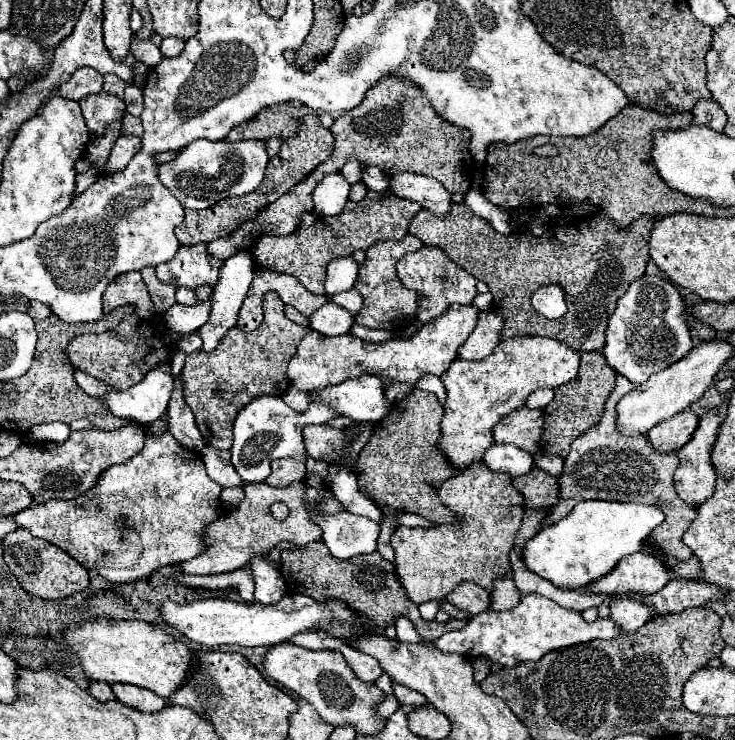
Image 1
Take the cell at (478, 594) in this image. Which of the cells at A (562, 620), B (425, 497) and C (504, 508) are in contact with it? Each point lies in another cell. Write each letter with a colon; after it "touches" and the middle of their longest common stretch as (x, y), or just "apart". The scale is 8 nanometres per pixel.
A: touches (480, 612)
B: apart
C: touches (468, 580)

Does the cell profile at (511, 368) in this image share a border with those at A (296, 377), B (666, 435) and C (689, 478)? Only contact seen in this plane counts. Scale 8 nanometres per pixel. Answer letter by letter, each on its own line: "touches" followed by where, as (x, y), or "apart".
A: touches (448, 366)
B: apart
C: apart

